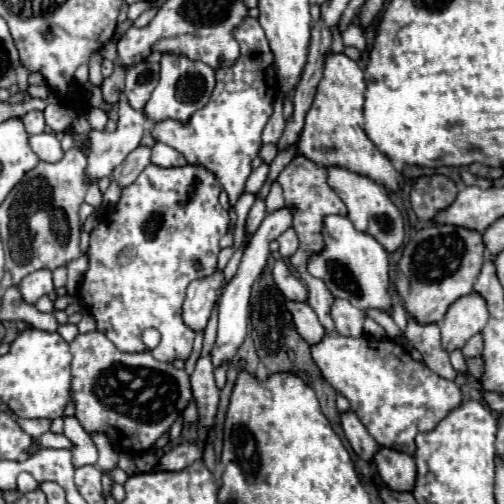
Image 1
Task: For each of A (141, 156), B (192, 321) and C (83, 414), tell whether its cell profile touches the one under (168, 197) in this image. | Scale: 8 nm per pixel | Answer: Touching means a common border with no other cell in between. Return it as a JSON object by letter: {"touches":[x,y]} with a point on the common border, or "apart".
{"A":{"touches":[138,176]},"B":{"touches":[184,300]},"C":{"touches":[116,346]}}

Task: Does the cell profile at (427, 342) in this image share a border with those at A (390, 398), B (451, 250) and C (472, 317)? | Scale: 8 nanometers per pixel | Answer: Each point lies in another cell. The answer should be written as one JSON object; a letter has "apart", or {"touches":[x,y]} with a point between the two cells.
{"A":{"touches":[437,373]},"B":{"touches":[422,323]},"C":{"touches":[441,341]}}

